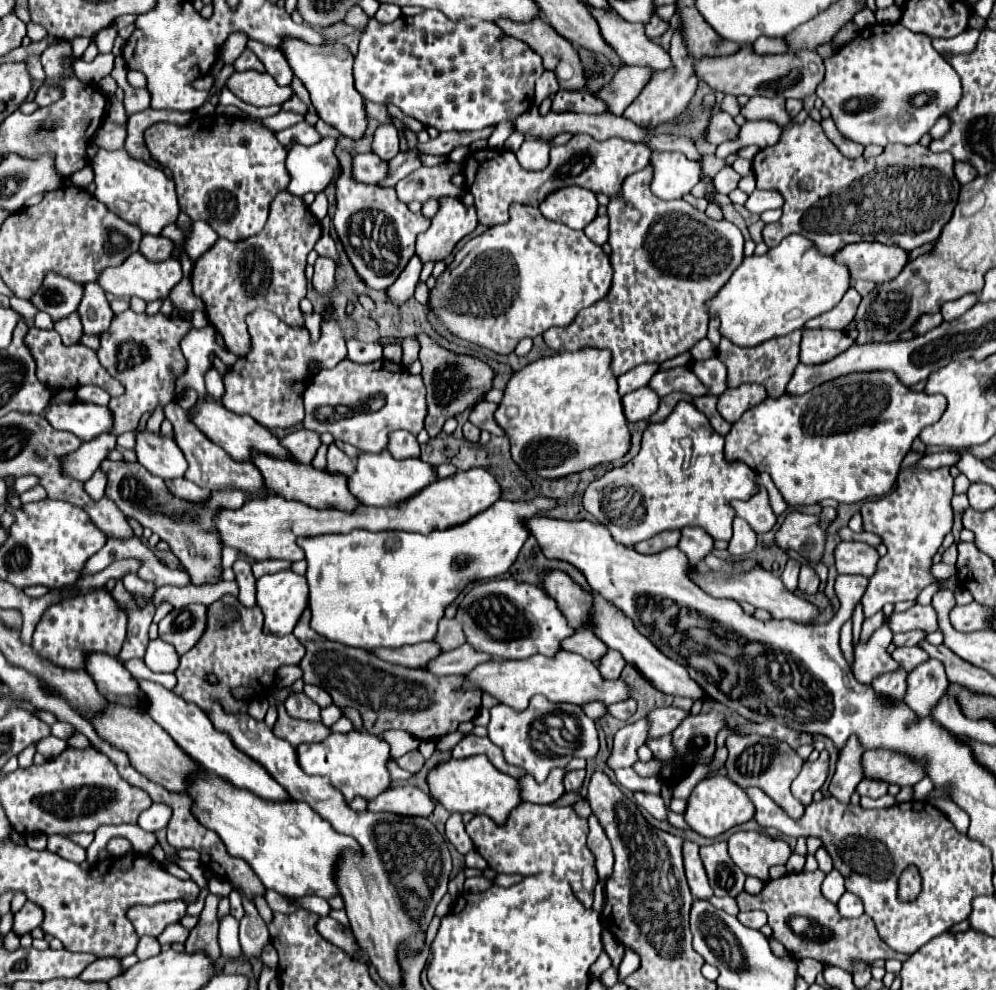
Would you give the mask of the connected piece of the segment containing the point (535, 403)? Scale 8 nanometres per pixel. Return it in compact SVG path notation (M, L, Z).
M608 349L562 351L558 355L532 361L516 371L506 383L504 397L494 413L494 419L508 435L512 459L522 471L540 475L544 479L558 479L592 469L598 463L612 463L628 451L630 431L616 389L618 385L616 377L610 373Z

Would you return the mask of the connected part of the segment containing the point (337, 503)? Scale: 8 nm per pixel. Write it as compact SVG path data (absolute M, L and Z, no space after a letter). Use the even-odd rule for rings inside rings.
M254 453L252 463L258 465L262 471L262 477L266 481L266 487L274 491L276 495L282 495L284 499L298 499L314 509L340 509L346 513L352 513L358 509L360 501L350 493L348 489L348 477L342 473L328 473L328 471L318 471L312 465L302 465L302 463L292 463L292 461L280 461L262 453Z

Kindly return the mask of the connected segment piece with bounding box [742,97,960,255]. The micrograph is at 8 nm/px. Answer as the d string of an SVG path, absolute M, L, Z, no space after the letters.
M752 97L744 107L742 115L748 121L754 121L754 113L762 113L760 119L772 119L784 127L782 137L776 145L758 151L754 157L754 177L758 189L774 189L784 197L782 217L776 223L768 223L762 231L764 243L768 249L776 247L784 237L798 233L806 237L822 255L832 255L834 251L842 249L846 243L858 241L876 241L882 245L898 245L904 251L912 251L928 241L938 239L942 227L950 221L952 211L958 201L960 183L954 177L952 165L954 157L950 153L932 153L926 145L886 145L878 157L872 159L846 159L842 153L830 143L824 135L820 123L814 119L806 119L800 125L794 125L784 111L782 97Z

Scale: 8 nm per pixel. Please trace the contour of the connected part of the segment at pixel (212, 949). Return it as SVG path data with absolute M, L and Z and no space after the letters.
M208 895L204 901L204 909L200 913L198 925L190 931L188 939L186 939L186 951L188 953L196 953L196 951L204 951L212 961L216 961L220 957L220 947L216 941L218 935L218 895Z

